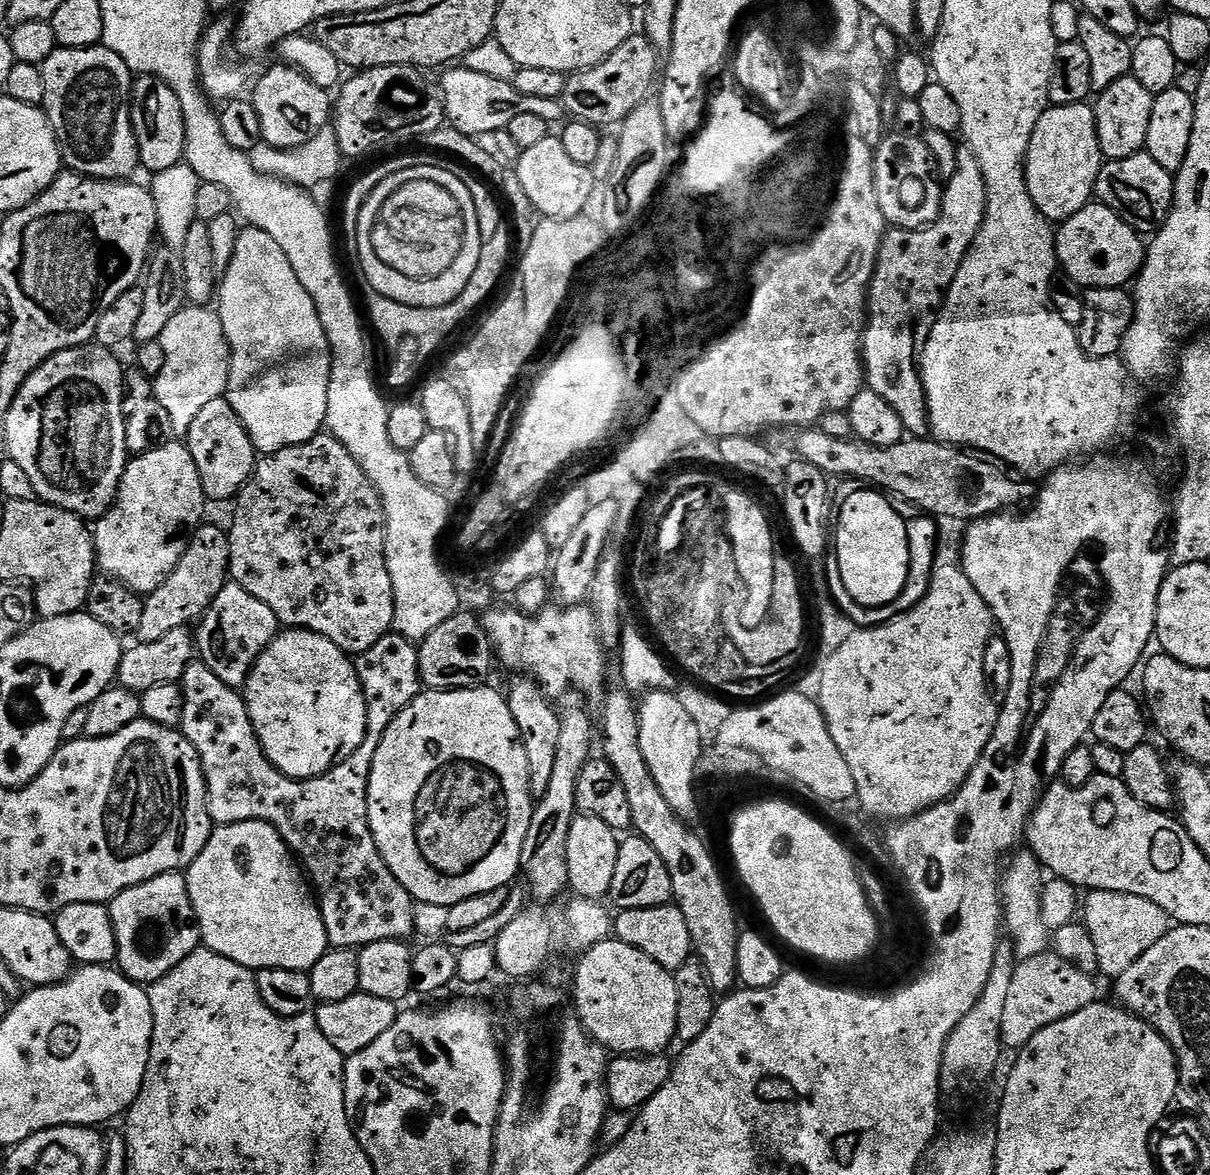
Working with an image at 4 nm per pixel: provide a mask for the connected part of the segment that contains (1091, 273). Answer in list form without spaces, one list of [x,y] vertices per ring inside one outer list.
[[[1093,202],[1087,204],[1078,214],[1074,214],[1069,220],[1063,221],[1055,229],[1056,233],[1056,263],[1062,269],[1063,275],[1069,276],[1074,282],[1078,282],[1081,288],[1123,288],[1131,285],[1144,268],[1144,253],[1146,240],[1141,233],[1135,232],[1114,210],[1110,210],[1105,204]]]

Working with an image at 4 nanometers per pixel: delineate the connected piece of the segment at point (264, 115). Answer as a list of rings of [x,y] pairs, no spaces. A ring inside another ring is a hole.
[[[283,62],[277,65],[257,82],[250,101],[257,108],[263,141],[276,148],[296,148],[329,127],[334,100],[325,89],[319,88],[297,68],[289,68]]]

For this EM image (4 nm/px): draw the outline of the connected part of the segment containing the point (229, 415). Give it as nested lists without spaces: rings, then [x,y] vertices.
[[[226,398],[210,402],[194,418],[186,437],[190,458],[198,466],[202,490],[209,501],[228,500],[239,496],[245,484],[252,479],[258,463],[258,450],[252,444],[246,426],[238,418],[234,406]]]

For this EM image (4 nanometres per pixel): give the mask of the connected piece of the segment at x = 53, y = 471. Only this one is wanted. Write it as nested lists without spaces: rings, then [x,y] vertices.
[[[99,346],[67,348],[30,374],[18,390],[6,414],[6,446],[11,460],[26,470],[37,497],[73,512],[88,522],[105,516],[116,503],[120,480],[128,467],[130,453],[126,446],[126,372],[116,361],[115,351]]]

